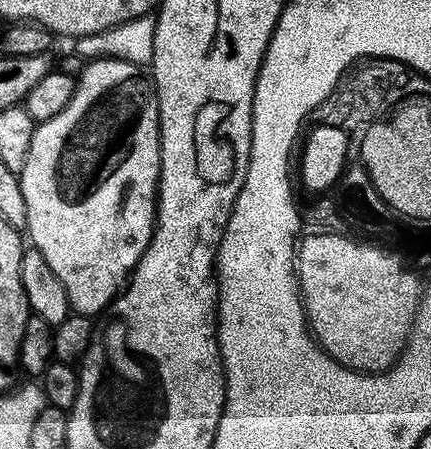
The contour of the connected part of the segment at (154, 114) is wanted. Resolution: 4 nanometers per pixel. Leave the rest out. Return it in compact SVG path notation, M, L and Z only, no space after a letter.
M93 59L84 67L87 68L83 72L78 72L75 92L69 103L65 105L65 109L61 109L57 117L49 117L49 121L36 126L33 141L29 145L29 155L25 157L25 165L17 174L21 193L25 197L27 214L25 231L29 236L30 246L39 251L41 257L45 257L49 269L57 273L61 285L67 290L72 308L78 314L95 317L98 316L98 311L106 312L128 286L155 232L155 205L159 194L159 101L148 76L146 74L143 76L139 72L142 70L136 64L124 59Z

